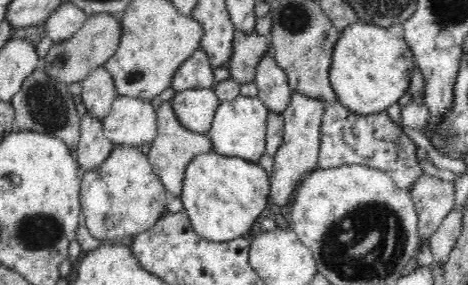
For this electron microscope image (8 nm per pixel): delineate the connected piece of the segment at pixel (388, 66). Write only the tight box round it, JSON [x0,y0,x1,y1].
[329,22,414,115]

